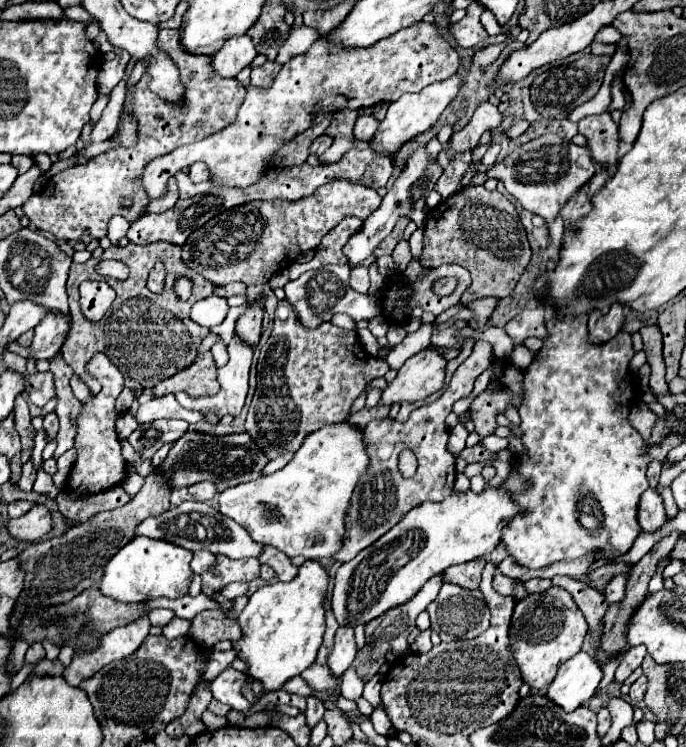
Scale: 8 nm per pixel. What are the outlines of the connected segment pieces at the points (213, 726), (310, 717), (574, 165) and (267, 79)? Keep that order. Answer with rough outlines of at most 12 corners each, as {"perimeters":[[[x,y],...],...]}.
{"perimeters":[[[208,710],[202,714],[208,730],[216,730],[228,724],[226,718],[212,716]],[[306,696],[306,722],[310,728],[322,720],[326,708],[320,698]],[[558,134],[486,170],[522,208],[556,220],[596,168]],[[266,62],[252,68],[254,86],[270,86],[282,66]]]}

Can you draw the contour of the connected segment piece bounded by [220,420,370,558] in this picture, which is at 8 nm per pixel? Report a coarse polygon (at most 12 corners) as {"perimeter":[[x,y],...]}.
{"perimeter":[[364,430],[308,434],[220,512],[286,556],[334,558],[368,472]]}

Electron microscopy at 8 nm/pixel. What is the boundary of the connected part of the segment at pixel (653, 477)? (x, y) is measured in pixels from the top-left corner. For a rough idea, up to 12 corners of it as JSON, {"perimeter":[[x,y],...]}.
{"perimeter":[[654,460],[648,464],[650,488],[658,486],[662,462]]}

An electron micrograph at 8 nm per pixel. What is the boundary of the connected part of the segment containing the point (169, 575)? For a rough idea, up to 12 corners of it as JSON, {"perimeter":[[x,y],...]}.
{"perimeter":[[136,536],[100,592],[120,602],[184,596],[190,550]]}

